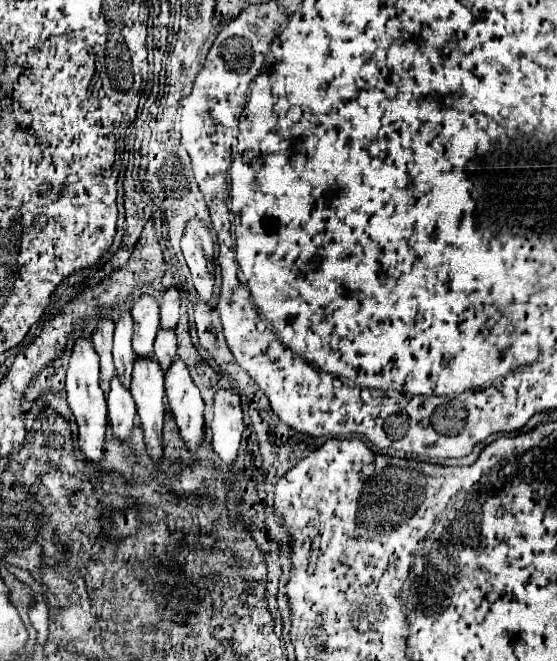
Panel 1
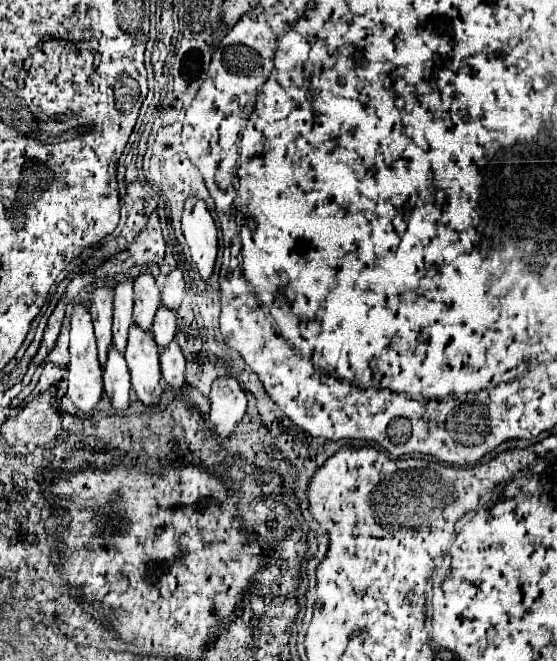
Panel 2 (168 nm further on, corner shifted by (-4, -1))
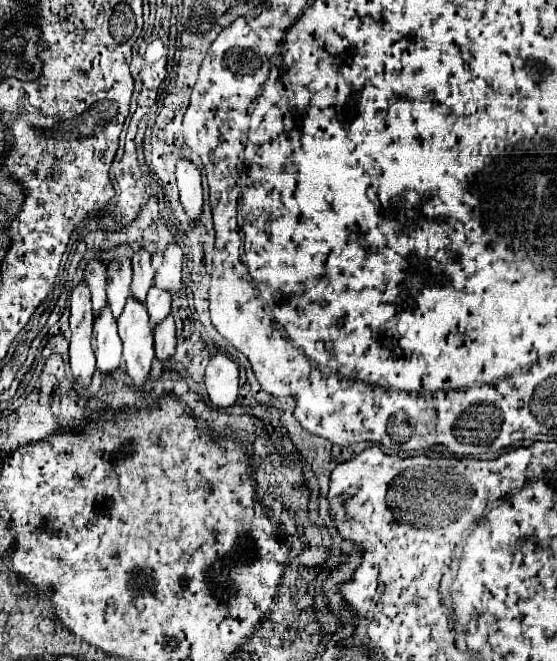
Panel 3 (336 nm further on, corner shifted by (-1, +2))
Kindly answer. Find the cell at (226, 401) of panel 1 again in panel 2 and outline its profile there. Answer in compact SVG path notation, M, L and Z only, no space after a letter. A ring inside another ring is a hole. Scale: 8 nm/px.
M218 377L210 389L210 419L222 439L234 431L246 413L246 393L236 377Z

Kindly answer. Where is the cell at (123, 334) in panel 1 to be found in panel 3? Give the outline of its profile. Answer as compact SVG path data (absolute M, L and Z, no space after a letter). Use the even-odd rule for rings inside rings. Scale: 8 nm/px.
M123 258L107 268L107 300L113 316L121 316L123 306L129 298L131 286L131 260Z

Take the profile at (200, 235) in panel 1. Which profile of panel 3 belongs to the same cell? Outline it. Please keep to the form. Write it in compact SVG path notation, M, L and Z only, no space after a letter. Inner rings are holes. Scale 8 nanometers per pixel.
M187 160L177 162L177 184L181 192L181 206L185 214L199 222L203 212L203 196L201 196L201 172Z

